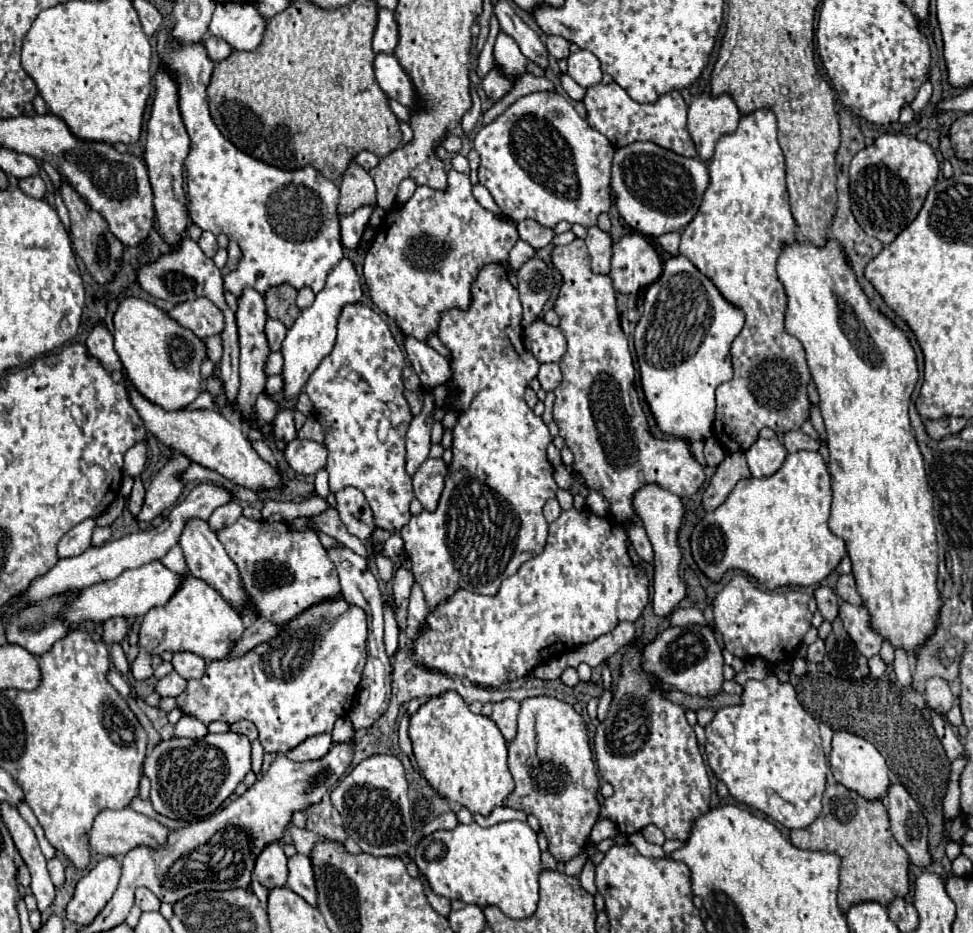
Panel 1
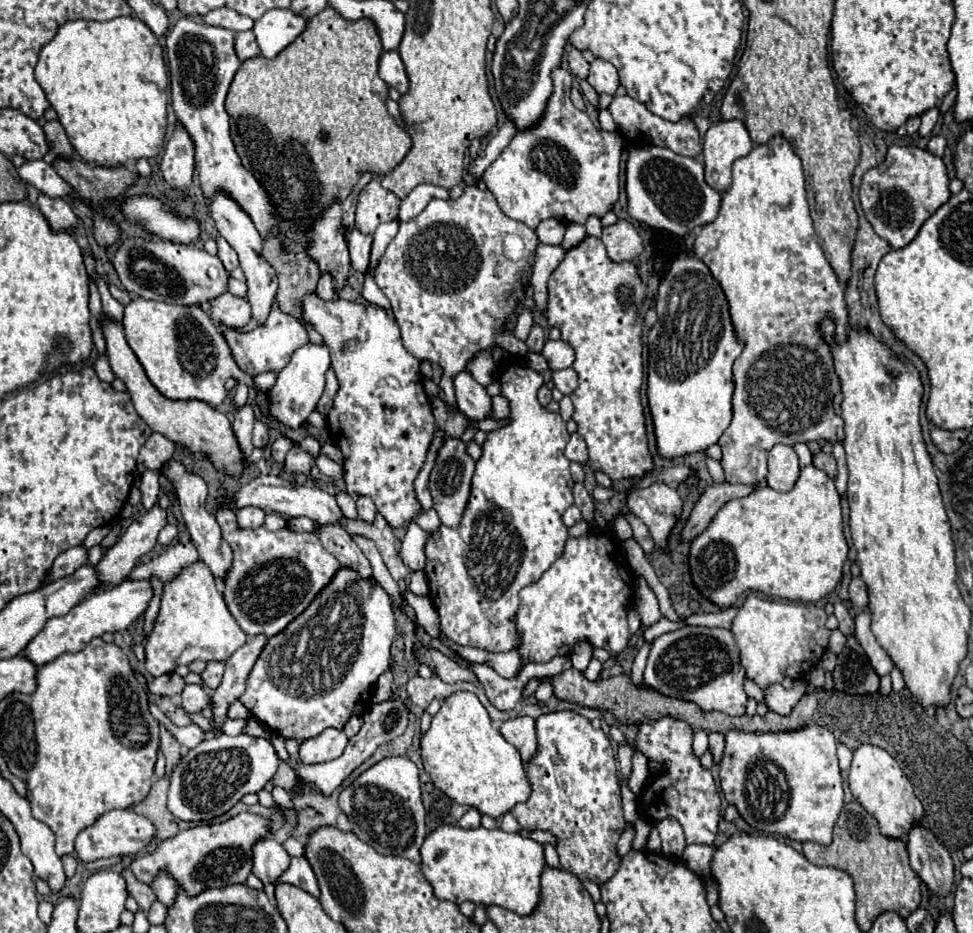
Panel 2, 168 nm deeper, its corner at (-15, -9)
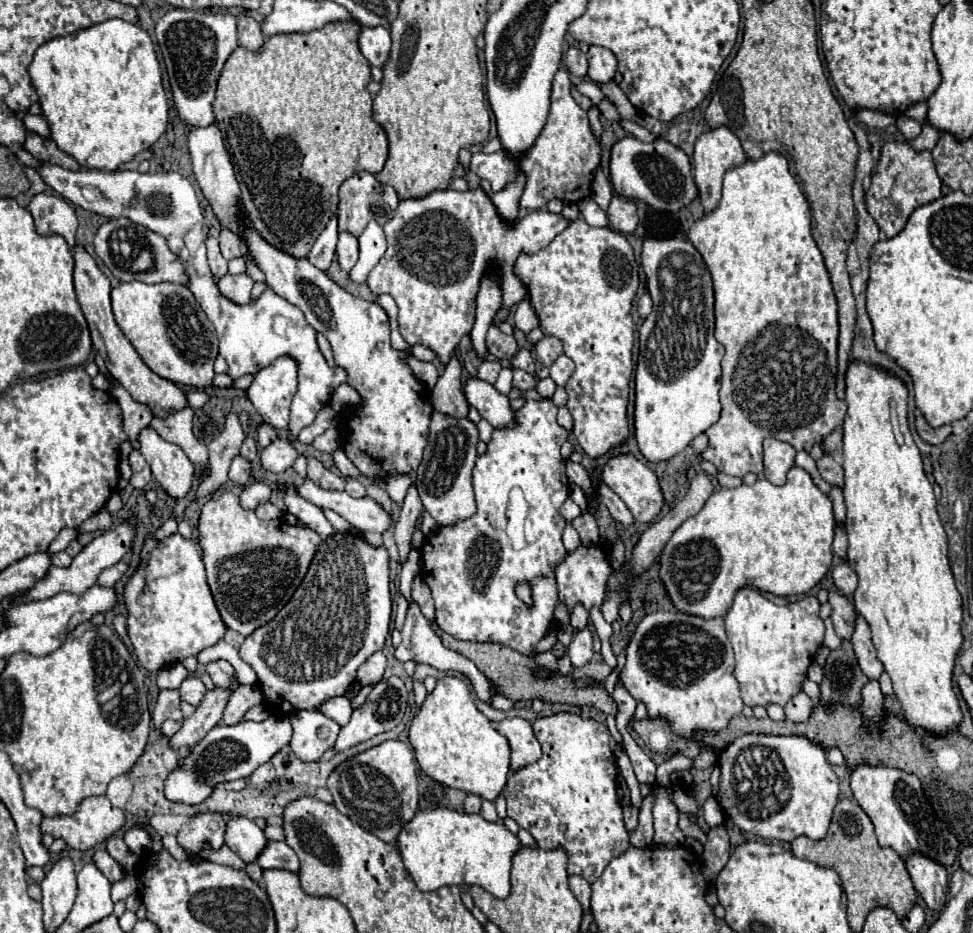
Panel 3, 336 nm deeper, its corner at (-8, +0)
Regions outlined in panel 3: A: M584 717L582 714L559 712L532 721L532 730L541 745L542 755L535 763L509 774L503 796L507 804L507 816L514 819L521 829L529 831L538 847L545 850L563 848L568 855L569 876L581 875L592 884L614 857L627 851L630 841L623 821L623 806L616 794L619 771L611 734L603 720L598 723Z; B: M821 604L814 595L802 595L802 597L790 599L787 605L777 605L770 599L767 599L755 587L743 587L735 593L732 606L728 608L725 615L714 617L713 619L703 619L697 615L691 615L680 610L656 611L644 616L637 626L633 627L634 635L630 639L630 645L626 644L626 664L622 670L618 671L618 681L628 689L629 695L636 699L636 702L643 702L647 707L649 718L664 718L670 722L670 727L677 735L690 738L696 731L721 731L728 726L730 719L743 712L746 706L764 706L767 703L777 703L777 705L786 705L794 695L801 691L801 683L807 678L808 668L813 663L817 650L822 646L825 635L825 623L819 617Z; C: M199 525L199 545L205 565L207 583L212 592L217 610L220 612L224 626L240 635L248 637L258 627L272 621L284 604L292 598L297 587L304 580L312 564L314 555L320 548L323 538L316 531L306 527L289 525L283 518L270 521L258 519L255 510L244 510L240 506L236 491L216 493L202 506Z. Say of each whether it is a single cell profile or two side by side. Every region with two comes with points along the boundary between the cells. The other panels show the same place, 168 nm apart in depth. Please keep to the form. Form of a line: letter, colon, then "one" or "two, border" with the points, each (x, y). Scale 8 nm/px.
A: one
B: two, border (723, 616), (724, 630), (734, 654), (732, 674), (739, 684), (739, 695), (745, 704)
C: one

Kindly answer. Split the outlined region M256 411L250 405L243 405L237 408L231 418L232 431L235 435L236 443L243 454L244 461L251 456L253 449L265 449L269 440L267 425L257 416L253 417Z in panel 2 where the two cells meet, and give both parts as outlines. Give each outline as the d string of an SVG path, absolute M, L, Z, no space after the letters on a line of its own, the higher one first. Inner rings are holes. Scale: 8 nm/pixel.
M251 404L243 405L237 408L236 413L231 418L233 435L235 435L236 443L239 445L244 461L248 460L254 449L252 430L258 418L257 416L253 417L253 414L255 415L256 411L252 409Z
M257 419L252 430L252 443L254 449L265 449L269 440L269 431L267 425L261 420Z

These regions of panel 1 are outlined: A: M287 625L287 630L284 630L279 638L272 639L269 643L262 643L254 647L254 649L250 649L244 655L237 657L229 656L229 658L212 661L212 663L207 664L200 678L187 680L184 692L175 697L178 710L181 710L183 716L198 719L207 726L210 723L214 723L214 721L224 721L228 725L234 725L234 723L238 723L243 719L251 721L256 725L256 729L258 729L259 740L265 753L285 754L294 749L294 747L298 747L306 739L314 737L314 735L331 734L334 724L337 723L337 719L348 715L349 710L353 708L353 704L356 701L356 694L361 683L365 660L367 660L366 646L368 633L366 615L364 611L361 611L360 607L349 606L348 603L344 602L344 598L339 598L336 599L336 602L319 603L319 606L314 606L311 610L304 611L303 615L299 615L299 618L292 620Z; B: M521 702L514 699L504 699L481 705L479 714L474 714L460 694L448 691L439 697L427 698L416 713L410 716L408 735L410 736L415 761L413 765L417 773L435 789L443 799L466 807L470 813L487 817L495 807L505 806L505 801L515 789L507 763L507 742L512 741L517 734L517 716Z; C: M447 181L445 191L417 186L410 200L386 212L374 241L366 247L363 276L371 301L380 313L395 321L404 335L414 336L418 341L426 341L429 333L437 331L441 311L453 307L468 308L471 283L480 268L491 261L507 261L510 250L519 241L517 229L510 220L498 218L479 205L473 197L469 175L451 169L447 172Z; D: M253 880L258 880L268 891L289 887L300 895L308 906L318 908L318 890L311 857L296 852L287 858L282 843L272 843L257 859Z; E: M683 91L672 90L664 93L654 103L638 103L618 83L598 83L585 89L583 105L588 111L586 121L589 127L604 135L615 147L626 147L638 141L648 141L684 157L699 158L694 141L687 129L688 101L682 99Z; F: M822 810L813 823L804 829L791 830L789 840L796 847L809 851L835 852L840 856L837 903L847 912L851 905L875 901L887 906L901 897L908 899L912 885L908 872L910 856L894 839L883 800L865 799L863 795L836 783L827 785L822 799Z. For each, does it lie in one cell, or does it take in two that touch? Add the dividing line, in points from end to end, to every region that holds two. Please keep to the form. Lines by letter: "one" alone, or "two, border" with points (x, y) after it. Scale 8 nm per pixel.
A: one
B: two, border (480, 713), (485, 714), (496, 725), (507, 741)
C: one
D: two, border (288, 858), (288, 872), (286, 886)
E: one
F: one

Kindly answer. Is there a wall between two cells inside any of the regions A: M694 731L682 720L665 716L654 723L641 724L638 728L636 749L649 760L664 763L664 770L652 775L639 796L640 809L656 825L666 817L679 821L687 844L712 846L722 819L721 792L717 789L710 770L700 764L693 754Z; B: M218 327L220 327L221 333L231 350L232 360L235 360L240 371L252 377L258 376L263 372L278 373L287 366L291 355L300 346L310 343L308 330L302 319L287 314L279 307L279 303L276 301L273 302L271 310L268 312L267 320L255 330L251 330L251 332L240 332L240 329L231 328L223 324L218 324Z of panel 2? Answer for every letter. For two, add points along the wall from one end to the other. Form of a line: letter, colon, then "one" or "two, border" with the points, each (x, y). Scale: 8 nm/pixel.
A: one
B: one

